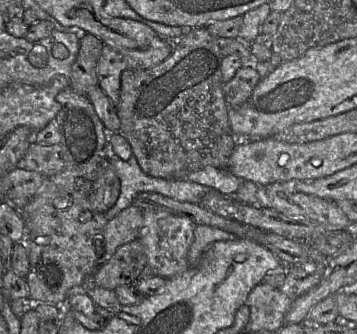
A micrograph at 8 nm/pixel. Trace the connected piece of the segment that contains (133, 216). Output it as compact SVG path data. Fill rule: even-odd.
M132 204L110 219L103 231L104 254L99 265L108 260L120 246L138 239L144 210Z

